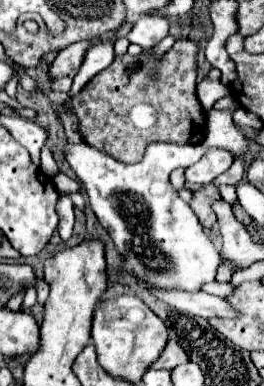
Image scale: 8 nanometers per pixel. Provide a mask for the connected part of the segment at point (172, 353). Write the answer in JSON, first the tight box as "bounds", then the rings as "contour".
{"bounds":[153,338,189,370],"contour":[[[171,338],[165,352],[161,354],[161,358],[153,364],[153,368],[167,368],[167,370],[173,370],[175,366],[179,364],[185,364],[189,358],[187,358],[187,352],[179,346],[179,340],[177,338]]]}

